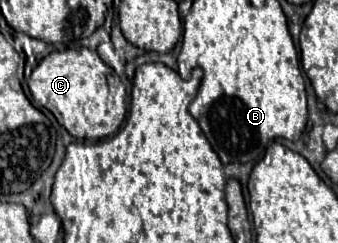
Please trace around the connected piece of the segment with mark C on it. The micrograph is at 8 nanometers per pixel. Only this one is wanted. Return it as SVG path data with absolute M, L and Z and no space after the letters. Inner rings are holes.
M79 47L79 49L67 49L63 53L55 51L51 55L47 55L31 73L29 77L29 91L33 95L33 101L35 105L41 105L41 107L47 107L55 119L77 139L103 139L103 137L109 137L113 135L121 123L125 121L125 115L127 115L127 91L125 85L121 83L119 75L101 61L101 57L95 53L95 51L89 51L87 47ZM109 75L115 75L115 87L109 83Z

